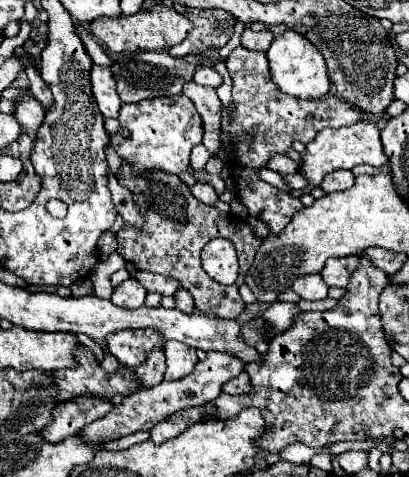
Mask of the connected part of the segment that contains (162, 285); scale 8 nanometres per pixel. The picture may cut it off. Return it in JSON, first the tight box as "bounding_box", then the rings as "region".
{"bounding_box":[133,271,181,295],"region":[[[137,271],[133,273],[133,277],[151,293],[159,293],[159,295],[173,295],[181,285],[177,285],[173,279],[155,275],[155,273],[147,273],[147,271]]]}

